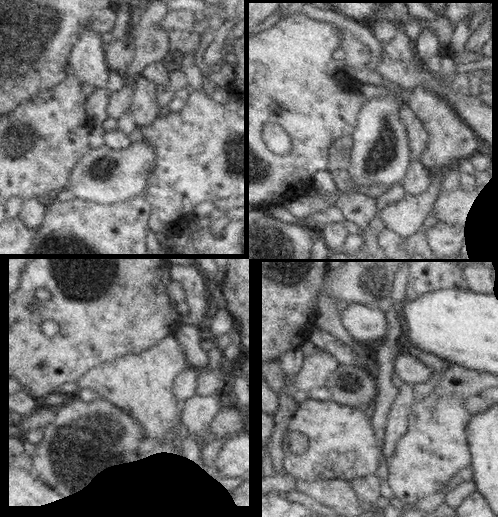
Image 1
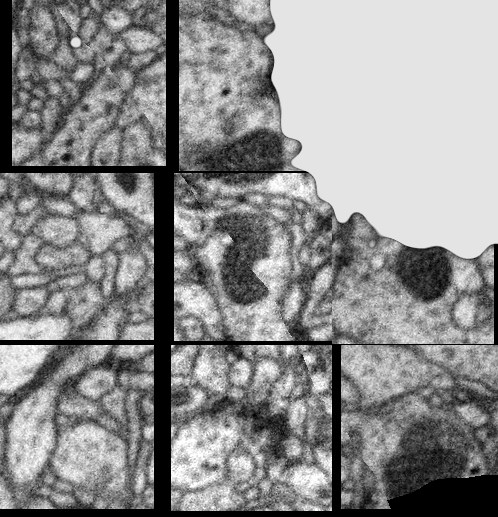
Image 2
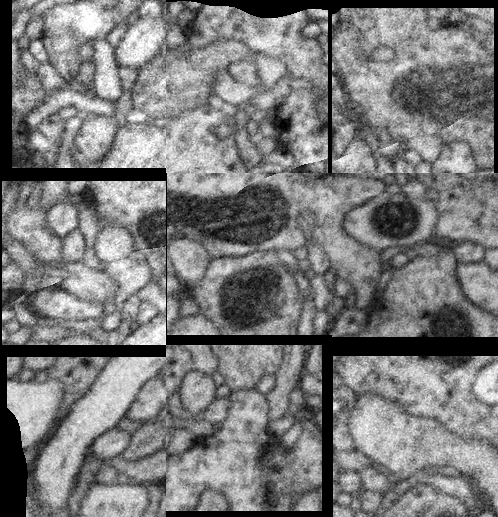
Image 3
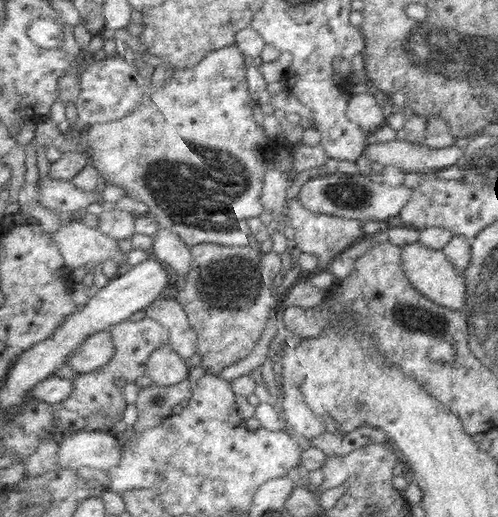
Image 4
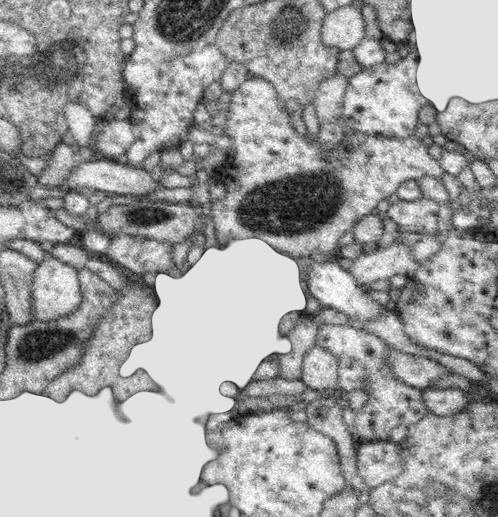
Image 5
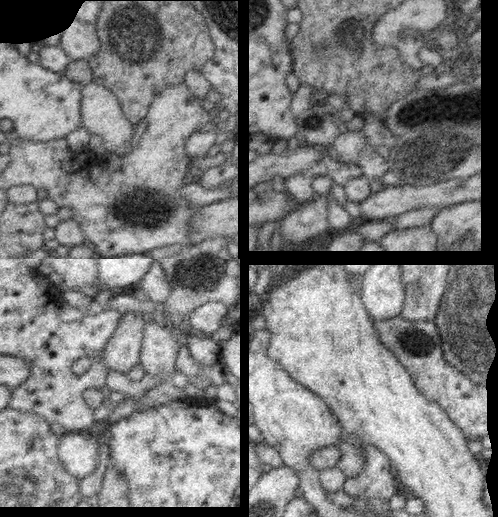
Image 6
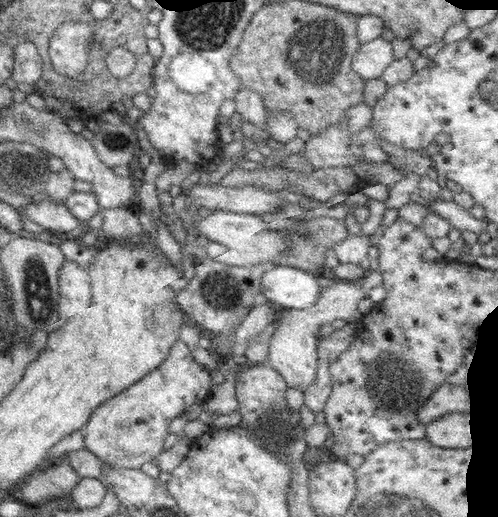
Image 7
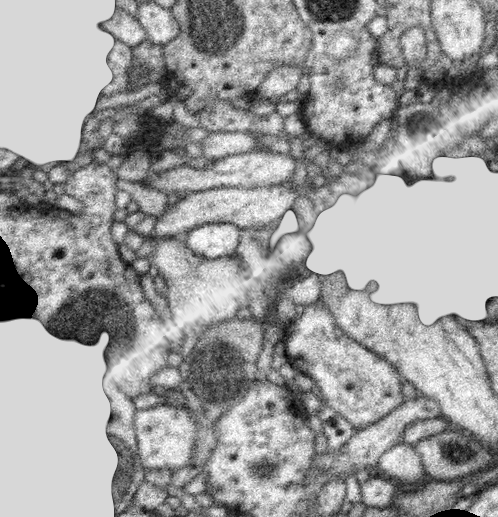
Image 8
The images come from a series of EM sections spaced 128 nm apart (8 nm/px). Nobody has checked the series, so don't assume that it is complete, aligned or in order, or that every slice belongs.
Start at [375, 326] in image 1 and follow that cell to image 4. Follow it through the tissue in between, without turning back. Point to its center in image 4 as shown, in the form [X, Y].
[96, 353]

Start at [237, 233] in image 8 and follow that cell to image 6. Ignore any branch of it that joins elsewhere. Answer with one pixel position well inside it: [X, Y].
[120, 266]

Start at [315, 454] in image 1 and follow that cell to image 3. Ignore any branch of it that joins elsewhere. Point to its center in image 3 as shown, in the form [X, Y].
[245, 460]

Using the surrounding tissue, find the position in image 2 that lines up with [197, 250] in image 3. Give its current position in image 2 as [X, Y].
[200, 222]

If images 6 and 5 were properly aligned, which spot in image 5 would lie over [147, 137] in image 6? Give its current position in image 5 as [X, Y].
[284, 139]

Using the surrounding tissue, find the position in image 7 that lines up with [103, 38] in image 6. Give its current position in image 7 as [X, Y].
[346, 49]

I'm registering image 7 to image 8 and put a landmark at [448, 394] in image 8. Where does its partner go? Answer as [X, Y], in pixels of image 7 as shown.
[46, 427]

